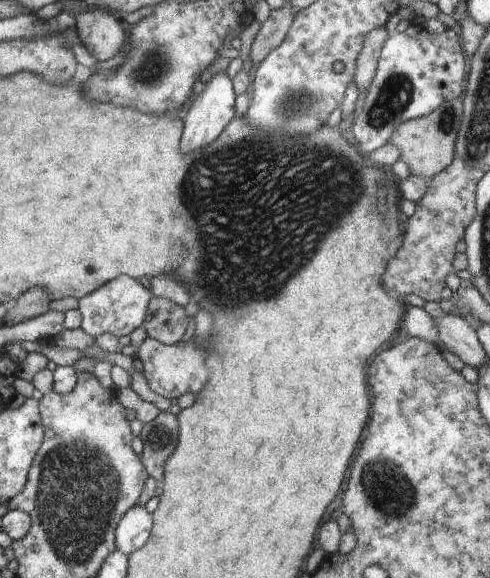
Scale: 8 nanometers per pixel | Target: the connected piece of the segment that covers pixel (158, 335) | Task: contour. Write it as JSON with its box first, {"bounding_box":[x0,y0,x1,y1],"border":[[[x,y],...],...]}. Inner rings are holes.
{"bounding_box":[142,297,188,345],"border":[[[151,297],[142,326],[148,337],[164,345],[174,345],[181,342],[188,318],[184,307],[163,297]]]}

